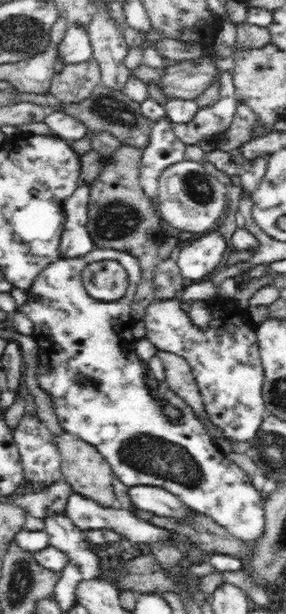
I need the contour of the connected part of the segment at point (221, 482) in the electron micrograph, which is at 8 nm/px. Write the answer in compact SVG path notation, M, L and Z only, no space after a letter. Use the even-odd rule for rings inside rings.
M99 247L93 248L91 253L84 254L80 257L67 258L60 256L57 259L57 262L53 262L53 264L47 266L45 271L41 272L31 288L31 294L35 295L38 300L36 301L34 298L27 296L27 304L21 306L19 309L20 312L27 315L27 318L33 323L33 334L31 336L35 339L35 342L37 342L37 349L39 349L39 352L37 353L37 356L39 357L37 369L38 385L41 387L41 390L44 390L50 396L51 401L53 401L55 415L57 415L62 430L92 444L106 458L114 476L121 480L125 486L133 487L141 485L164 488L170 493L173 493L175 497L179 497L182 504L187 505L196 512L208 516L218 525L224 526L233 536L244 541L257 540L257 538L261 538L261 534L263 534L263 530L265 530L264 500L261 498L260 491L253 486L251 477L247 476L245 471L226 457L227 454L225 454L225 450L221 450L221 446L217 446L217 442L213 441L213 439L216 438L213 437L213 434L209 434L209 430L205 429L205 422L201 422L201 418L198 418L198 414L195 414L189 405L184 401L181 401L181 398L168 387L166 381L158 382L156 391L149 389L147 383L145 383L145 374L149 370L147 369L147 366L141 364L139 357L137 357L137 322L139 317L135 315L135 311L133 310L133 301L135 301L137 286L140 285L141 278L143 278L143 268L141 268L141 263L139 263L138 258L135 258L127 251L103 249ZM107 258L110 258L113 261L119 261L128 275L128 288L126 289L126 294L123 298L115 302L99 301L92 298L86 292L83 284L83 273L85 268L87 268L89 264L103 261ZM160 401L167 401L167 403L171 403L171 406L179 409L181 412L181 419L178 421L171 421L171 419L164 414L164 406L160 404Z

